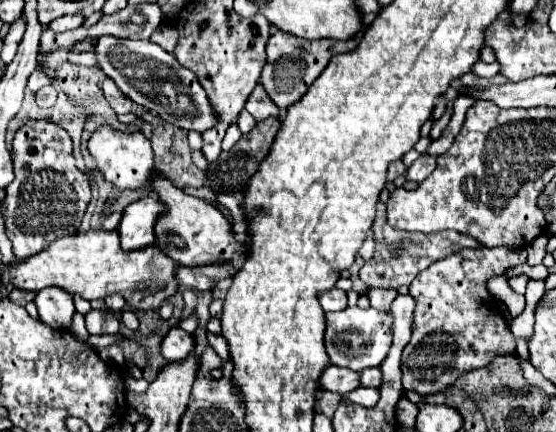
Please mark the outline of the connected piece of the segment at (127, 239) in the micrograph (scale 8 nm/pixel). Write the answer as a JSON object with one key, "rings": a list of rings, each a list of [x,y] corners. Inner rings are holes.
{"rings":[[[154,197],[138,199],[124,209],[118,227],[120,247],[124,251],[138,251],[154,245],[154,219],[158,219],[158,211],[162,211],[162,207],[158,207]]]}

